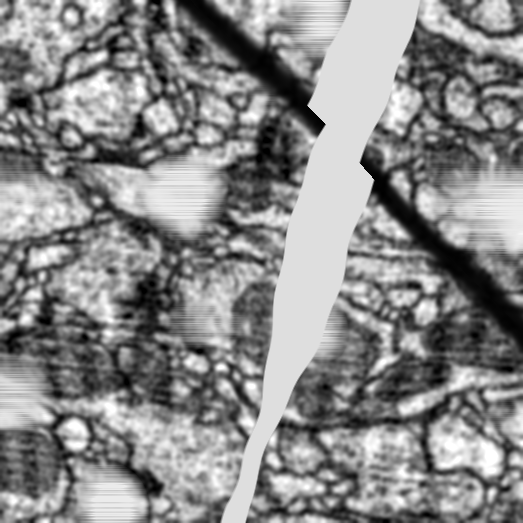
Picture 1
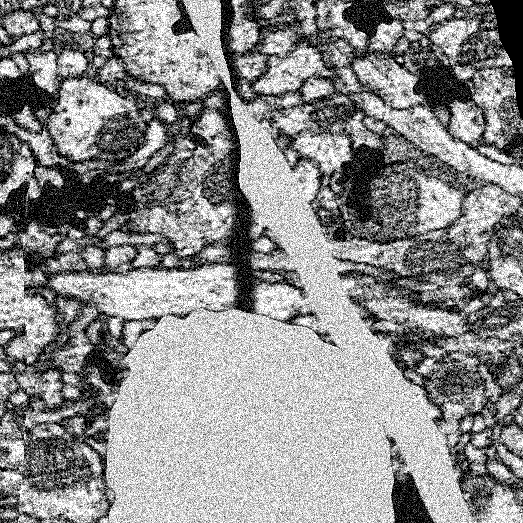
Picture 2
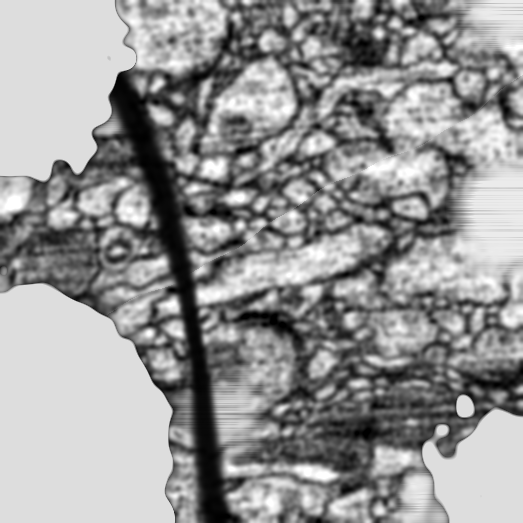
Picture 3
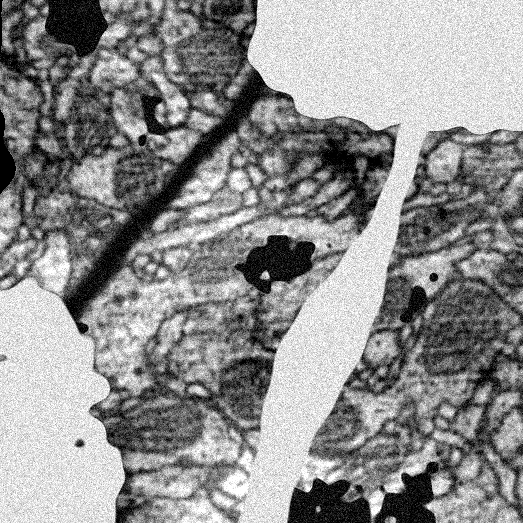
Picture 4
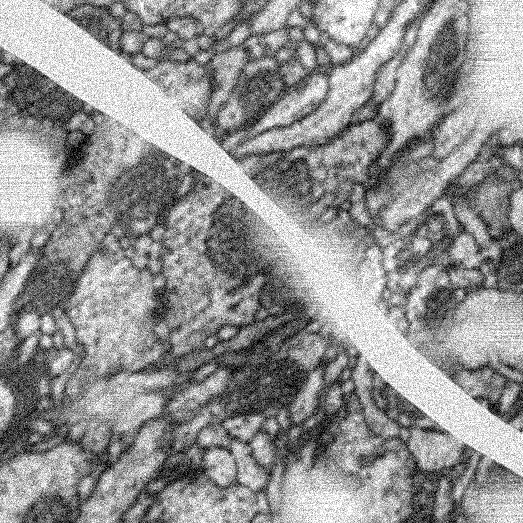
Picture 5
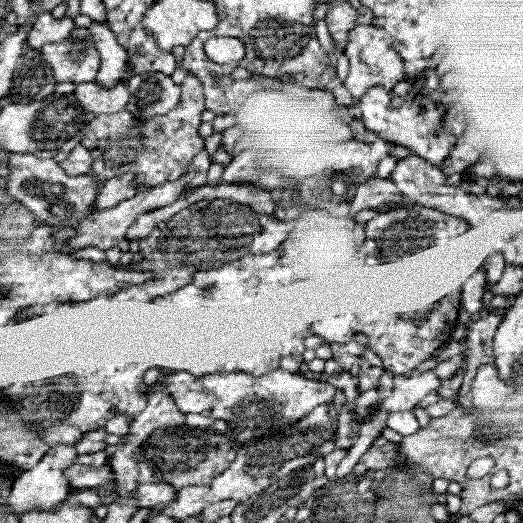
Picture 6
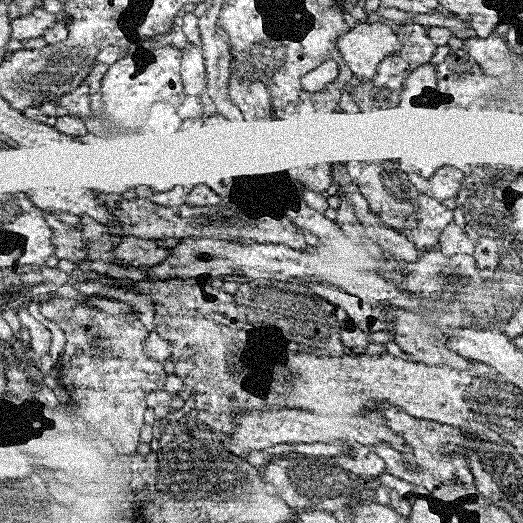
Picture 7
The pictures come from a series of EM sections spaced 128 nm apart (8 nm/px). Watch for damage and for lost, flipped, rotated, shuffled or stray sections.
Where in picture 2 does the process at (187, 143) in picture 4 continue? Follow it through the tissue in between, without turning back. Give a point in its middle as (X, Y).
(332, 153)

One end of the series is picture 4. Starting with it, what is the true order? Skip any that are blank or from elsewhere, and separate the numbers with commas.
4, 6, 7, 5, 1, 3, 2

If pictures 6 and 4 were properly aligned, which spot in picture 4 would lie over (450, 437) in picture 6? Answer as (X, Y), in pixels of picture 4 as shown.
(487, 499)

